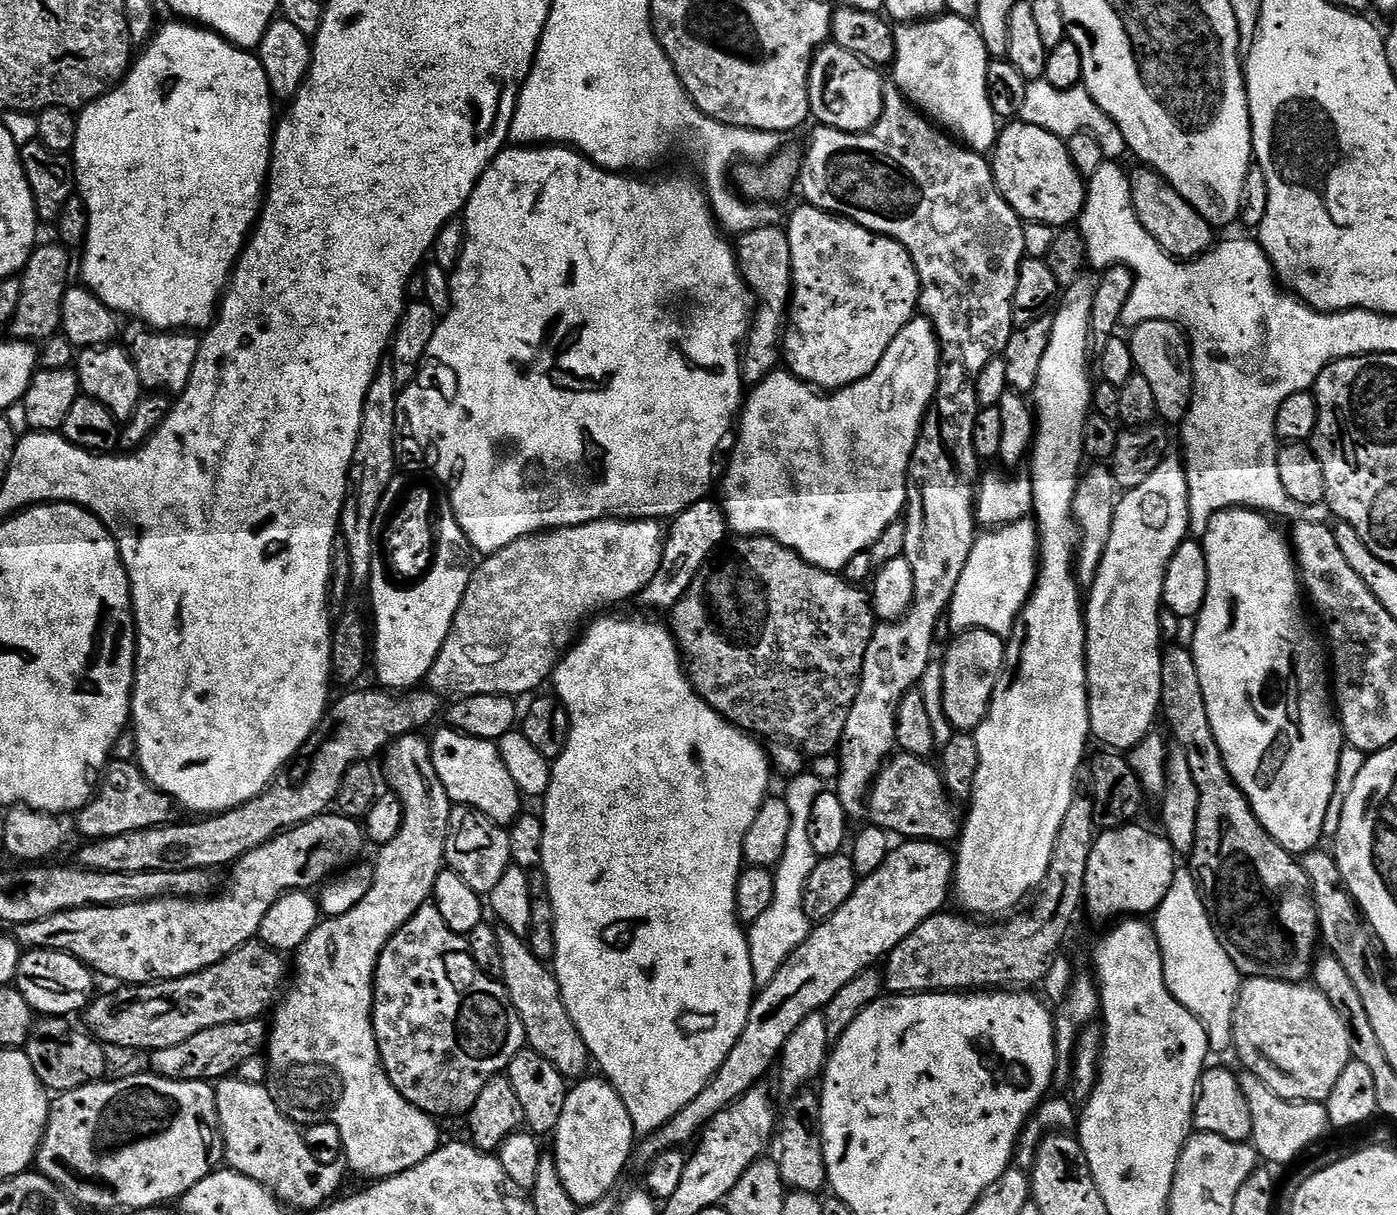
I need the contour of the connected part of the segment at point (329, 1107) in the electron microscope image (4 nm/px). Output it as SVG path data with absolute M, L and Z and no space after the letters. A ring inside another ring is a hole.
M420 734L399 736L397 740L393 740L388 745L386 755L383 757L383 760L385 760L384 772L382 768L382 776L386 781L387 787L389 784L392 787L389 789L402 802L402 810L404 811L402 826L398 830L398 834L394 834L392 841L379 849L380 857L374 860L372 888L366 894L366 898L362 898L362 902L358 902L358 906L354 906L354 910L350 910L346 914L321 919L320 924L310 934L310 938L306 938L306 942L302 942L302 946L296 949L294 953L294 959L296 959L296 968L294 964L294 980L296 976L296 985L293 988L291 985L283 993L282 999L279 1001L278 1007L274 1012L276 1025L274 1023L271 1025L270 1035L266 1045L266 1059L268 1062L266 1087L268 1093L274 1098L278 1110L282 1110L282 1114L286 1114L286 1118L290 1118L293 1122L301 1126L307 1126L307 1124L336 1124L337 1130L340 1131L340 1140L344 1143L345 1158L343 1157L343 1159L346 1161L347 1167L351 1171L353 1168L360 1176L369 1176L367 1179L372 1182L387 1180L389 1176L397 1176L414 1166L418 1166L423 1160L430 1158L430 1154L434 1154L442 1143L440 1128L436 1125L439 1123L433 1117L429 1116L427 1112L418 1110L413 1104L406 1102L406 1098L402 1098L400 1091L390 1082L390 1078L384 1069L384 1064L380 1061L380 1051L378 1050L378 1042L376 1041L374 1026L372 1025L372 983L376 980L378 958L382 954L386 942L390 942L390 938L394 938L397 930L406 922L410 922L410 918L414 918L414 914L423 904L429 903L430 897L436 891L438 874L446 864L444 851L446 850L446 838L448 837L448 827L450 826L450 814L454 805L451 798L446 794L446 786L442 786L442 778L438 778L438 770L434 770L431 743L427 739L423 740L422 737L423 735Z

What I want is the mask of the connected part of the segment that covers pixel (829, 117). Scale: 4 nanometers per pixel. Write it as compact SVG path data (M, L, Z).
M834 43L816 52L808 79L811 117L823 127L846 133L868 132L884 113L884 85L877 67L865 63L857 55Z

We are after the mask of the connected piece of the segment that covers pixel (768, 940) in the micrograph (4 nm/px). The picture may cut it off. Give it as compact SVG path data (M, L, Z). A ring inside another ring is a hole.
M805 770L799 776L793 776L782 792L786 806L790 806L790 835L786 842L786 854L782 854L782 862L774 869L774 902L770 902L770 910L758 918L748 929L748 945L750 946L750 962L754 970L757 985L769 984L782 970L782 966L802 946L810 931L810 921L802 906L802 894L806 890L806 878L814 870L818 857L814 854L814 845L810 843L810 813L814 811L814 802L818 794L826 790L811 770Z

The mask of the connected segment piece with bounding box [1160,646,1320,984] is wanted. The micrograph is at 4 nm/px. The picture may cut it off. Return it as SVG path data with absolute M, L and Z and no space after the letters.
M1172 646L1172 648L1165 651L1162 655L1162 698L1160 699L1160 706L1162 709L1162 720L1165 720L1168 723L1168 728L1172 731L1173 736L1176 738L1175 743L1183 749L1186 754L1186 758L1190 761L1190 774L1194 774L1194 786L1198 786L1198 834L1194 838L1194 850L1192 851L1192 855L1190 857L1190 868L1192 872L1195 873L1196 882L1199 885L1200 896L1204 900L1205 908L1208 911L1209 918L1212 921L1213 930L1215 930L1218 938L1218 942L1222 944L1222 948L1226 950L1226 954L1229 955L1230 961L1233 962L1234 966L1240 972L1241 977L1251 978L1254 976L1265 976L1266 978L1270 978L1271 980L1285 980L1286 982L1290 982L1291 984L1302 984L1305 983L1313 975L1314 972L1314 961L1317 959L1318 951L1316 952L1316 944L1318 945L1318 941L1320 940L1320 923L1318 922L1318 918L1316 917L1316 903L1314 902L1314 898L1312 897L1312 884L1308 881L1308 876L1304 873L1304 865L1301 863L1299 859L1293 853L1288 852L1276 839L1273 838L1272 835L1266 831L1265 828L1258 822L1258 818L1254 814L1254 810L1250 806L1250 802L1248 799L1244 797L1244 791L1241 790L1240 787L1234 782L1234 778L1230 774L1230 770L1226 766L1226 762L1222 758L1222 750L1218 746L1218 738L1214 738L1214 730L1210 726L1210 714L1206 714L1206 694L1202 694L1202 682L1198 682L1198 666L1194 662L1194 658L1192 657L1191 651L1187 647L1184 648L1176 648L1180 646Z

